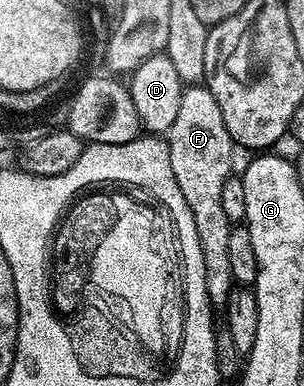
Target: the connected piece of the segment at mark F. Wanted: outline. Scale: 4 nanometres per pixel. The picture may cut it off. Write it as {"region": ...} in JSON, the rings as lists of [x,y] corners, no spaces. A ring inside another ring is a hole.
{"region":[[[191,85],[183,91],[180,112],[176,112],[176,120],[172,120],[168,141],[172,173],[176,175],[176,184],[180,184],[180,192],[184,192],[188,208],[192,208],[192,220],[196,222],[196,233],[200,236],[209,299],[215,311],[222,312],[225,311],[228,296],[235,289],[236,283],[228,257],[228,236],[232,223],[228,216],[224,216],[220,192],[232,177],[233,170],[230,169],[234,166],[236,144],[230,139],[228,128],[224,128],[224,116],[220,116],[220,106],[216,104],[216,98],[205,85]]]}

